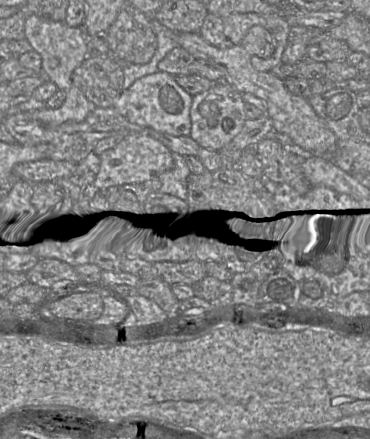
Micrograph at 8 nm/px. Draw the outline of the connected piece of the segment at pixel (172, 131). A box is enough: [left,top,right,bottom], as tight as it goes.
[112,71,192,136]

